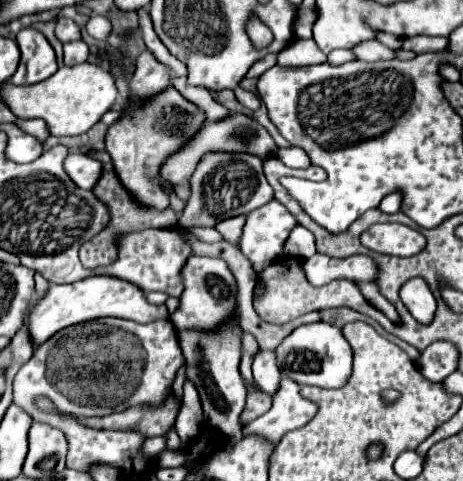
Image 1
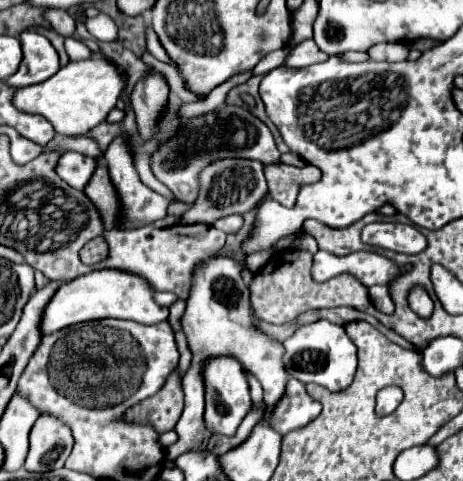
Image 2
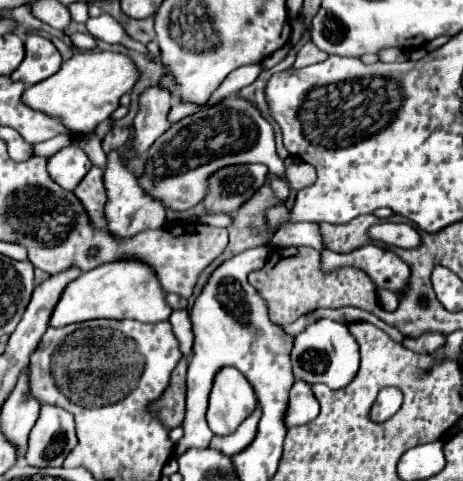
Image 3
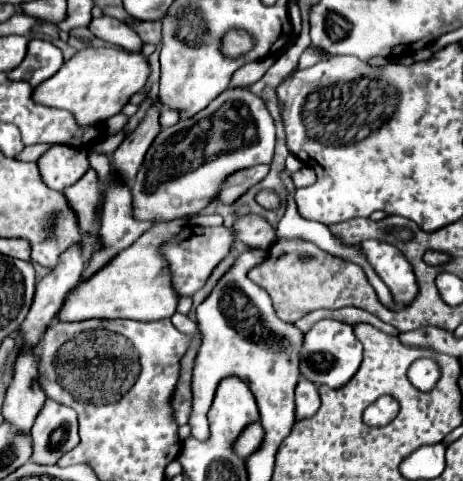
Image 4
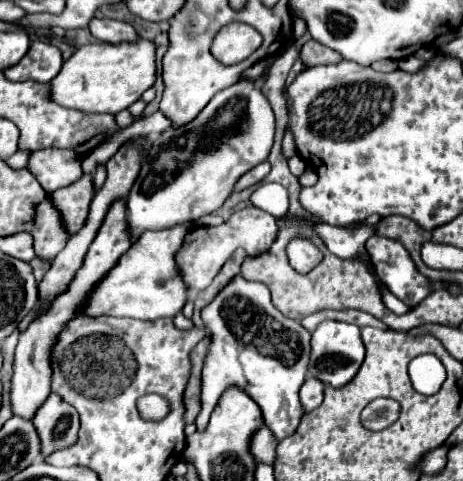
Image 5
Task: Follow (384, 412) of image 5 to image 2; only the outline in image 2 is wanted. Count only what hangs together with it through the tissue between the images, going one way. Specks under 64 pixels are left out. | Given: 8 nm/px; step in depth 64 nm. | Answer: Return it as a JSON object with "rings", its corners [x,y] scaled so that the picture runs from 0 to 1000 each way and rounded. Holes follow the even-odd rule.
{"rings":[[[838,802],[838,807],[825,807],[825,811],[816,815],[812,848],[816,848],[816,857],[829,865],[829,861],[851,857],[851,848],[860,848],[864,836],[868,836],[868,811],[855,807],[855,802]]]}

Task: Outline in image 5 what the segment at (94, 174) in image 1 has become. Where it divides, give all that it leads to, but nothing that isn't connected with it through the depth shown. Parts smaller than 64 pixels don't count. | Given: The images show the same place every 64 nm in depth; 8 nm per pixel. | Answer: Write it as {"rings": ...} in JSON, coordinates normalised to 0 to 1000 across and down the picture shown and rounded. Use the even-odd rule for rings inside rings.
{"rings":[[[95,308],[65,324],[60,353],[86,387],[108,403],[138,391],[177,366],[177,328],[147,308]]]}

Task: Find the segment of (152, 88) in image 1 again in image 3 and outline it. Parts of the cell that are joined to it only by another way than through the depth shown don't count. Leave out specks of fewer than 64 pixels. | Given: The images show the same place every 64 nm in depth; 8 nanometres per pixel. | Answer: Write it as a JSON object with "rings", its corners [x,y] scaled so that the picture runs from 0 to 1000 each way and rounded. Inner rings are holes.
{"rings":[[[320,179],[298,204],[298,237],[289,245],[294,291],[289,308],[298,320],[311,320],[337,287],[346,287],[371,258],[363,254],[367,229],[367,191],[359,183]]]}

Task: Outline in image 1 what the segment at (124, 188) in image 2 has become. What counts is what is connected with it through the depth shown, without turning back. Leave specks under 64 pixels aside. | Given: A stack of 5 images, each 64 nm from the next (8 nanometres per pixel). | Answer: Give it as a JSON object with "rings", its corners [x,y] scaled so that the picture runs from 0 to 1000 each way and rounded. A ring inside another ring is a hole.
{"rings":[[[371,175],[315,208],[294,208],[281,200],[281,216],[285,225],[268,229],[263,241],[233,266],[229,312],[242,328],[251,362],[259,362],[268,391],[276,391],[276,399],[285,399],[298,420],[350,437],[363,428],[359,391],[371,395],[371,383],[346,366],[346,345],[359,328],[397,308],[432,274],[432,266],[441,266],[445,241]]]}

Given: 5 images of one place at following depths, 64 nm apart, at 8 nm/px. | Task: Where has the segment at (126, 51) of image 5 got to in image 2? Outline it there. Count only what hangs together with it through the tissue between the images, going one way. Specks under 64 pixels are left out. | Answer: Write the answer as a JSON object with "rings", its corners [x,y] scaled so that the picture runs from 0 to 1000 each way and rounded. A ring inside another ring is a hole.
{"rings":[[[190,121],[173,129],[147,129],[99,170],[35,183],[26,216],[52,237],[95,241],[117,262],[121,279],[177,283],[233,241],[233,233],[251,220],[251,204],[259,200],[263,183],[268,170],[242,133],[229,125]]]}

